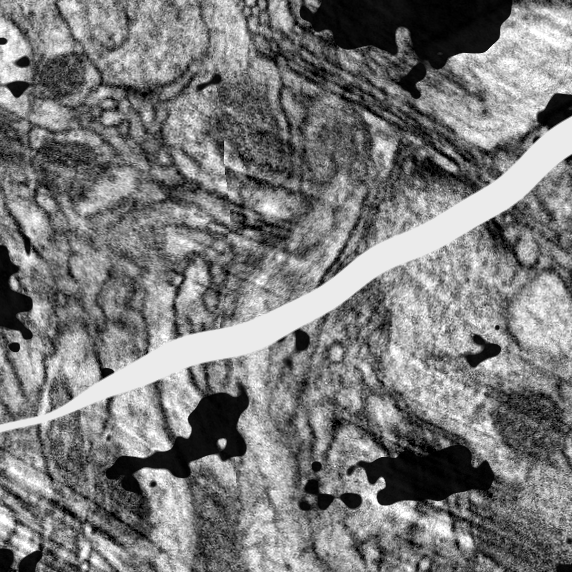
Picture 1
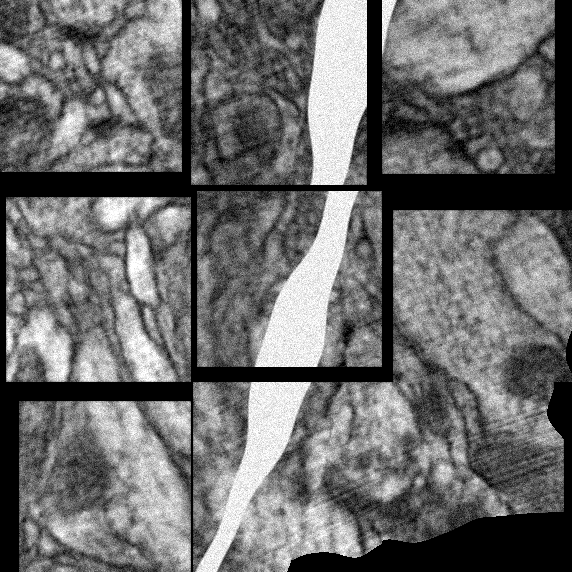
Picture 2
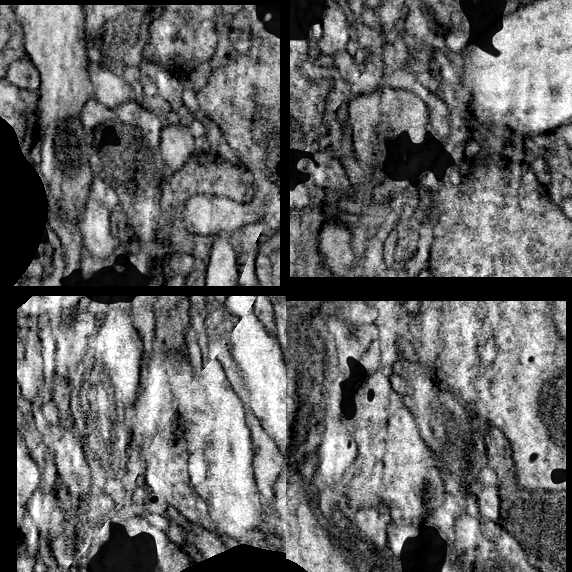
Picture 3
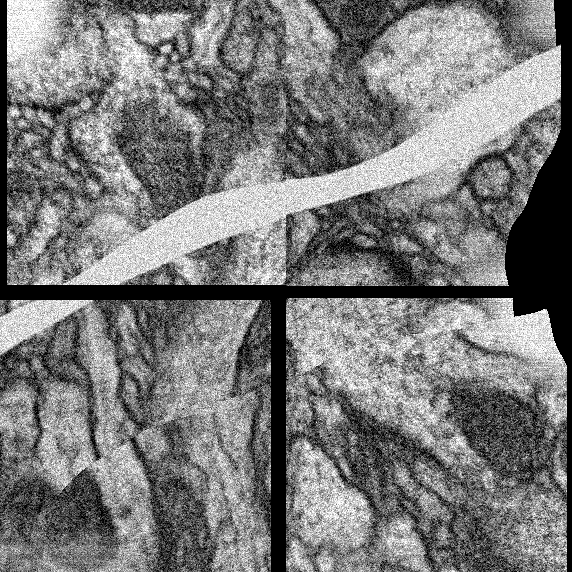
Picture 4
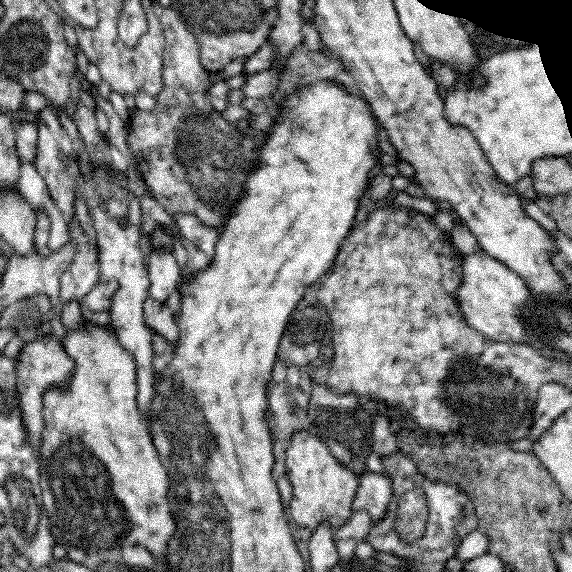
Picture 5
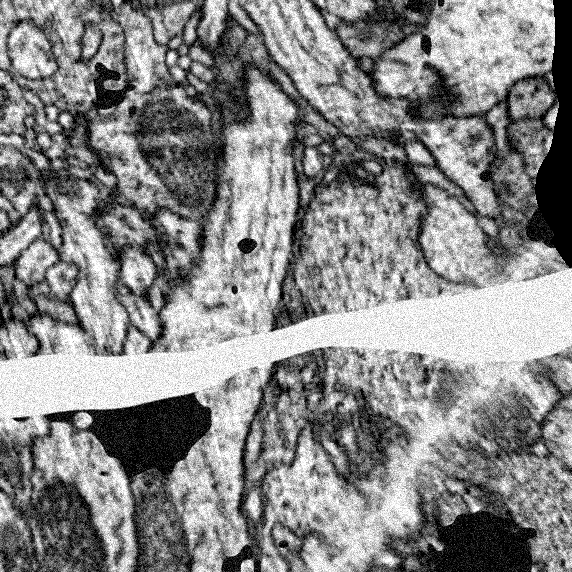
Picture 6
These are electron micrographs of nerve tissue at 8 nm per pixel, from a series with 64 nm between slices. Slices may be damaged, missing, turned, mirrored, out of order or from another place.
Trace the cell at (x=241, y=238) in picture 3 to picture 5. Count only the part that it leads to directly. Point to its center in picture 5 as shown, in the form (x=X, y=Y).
(x=159, y=238)

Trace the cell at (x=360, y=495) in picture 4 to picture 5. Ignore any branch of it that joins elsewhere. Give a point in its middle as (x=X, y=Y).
(x=317, y=488)

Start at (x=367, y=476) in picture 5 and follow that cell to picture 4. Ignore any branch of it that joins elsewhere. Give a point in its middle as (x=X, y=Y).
(x=397, y=540)

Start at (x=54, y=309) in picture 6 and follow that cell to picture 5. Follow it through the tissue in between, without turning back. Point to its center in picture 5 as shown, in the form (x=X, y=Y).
(x=69, y=315)

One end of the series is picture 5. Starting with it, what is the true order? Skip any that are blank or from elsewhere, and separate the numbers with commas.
5, 6, 4, 1, 2, 3

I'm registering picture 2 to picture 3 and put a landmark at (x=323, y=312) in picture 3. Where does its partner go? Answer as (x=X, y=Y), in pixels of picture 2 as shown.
(x=227, y=291)

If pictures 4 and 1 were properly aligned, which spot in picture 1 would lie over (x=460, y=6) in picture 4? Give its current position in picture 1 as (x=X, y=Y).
(x=561, y=3)

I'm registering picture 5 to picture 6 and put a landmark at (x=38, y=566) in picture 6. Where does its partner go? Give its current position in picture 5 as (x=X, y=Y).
(x=48, y=524)

